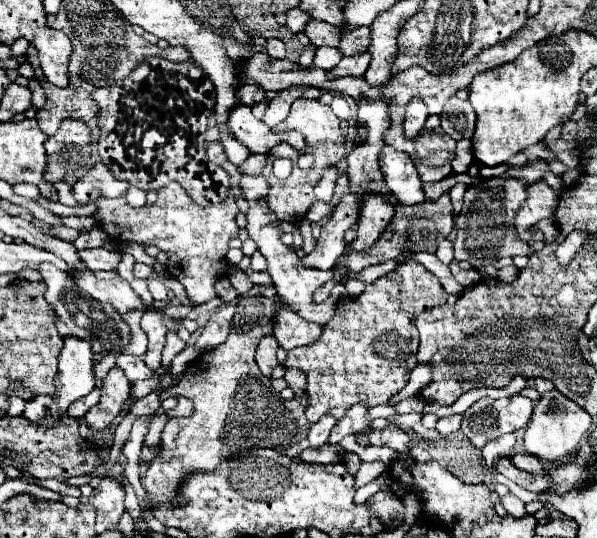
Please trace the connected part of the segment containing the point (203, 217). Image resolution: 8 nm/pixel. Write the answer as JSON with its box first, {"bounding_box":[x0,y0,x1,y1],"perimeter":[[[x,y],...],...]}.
{"bounding_box":[93,191,239,303],"perimeter":[[[161,191],[153,205],[145,207],[131,207],[123,197],[113,199],[97,199],[95,201],[97,211],[93,213],[97,225],[111,237],[111,241],[119,239],[123,243],[141,243],[141,245],[155,245],[161,251],[167,253],[167,271],[173,279],[177,279],[187,297],[193,303],[205,303],[217,297],[215,283],[219,277],[227,273],[227,251],[229,241],[237,237],[237,223],[235,215],[239,213],[239,207],[231,197],[223,203],[217,203],[217,209],[201,209],[193,203],[193,199],[185,191]]]}

